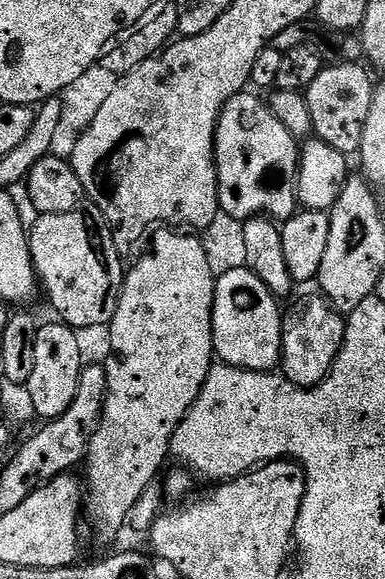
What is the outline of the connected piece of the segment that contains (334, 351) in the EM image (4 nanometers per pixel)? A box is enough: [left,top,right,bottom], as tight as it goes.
[280,294,346,388]

